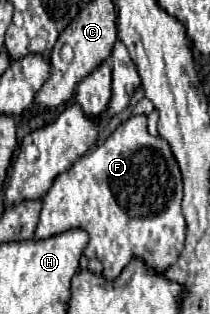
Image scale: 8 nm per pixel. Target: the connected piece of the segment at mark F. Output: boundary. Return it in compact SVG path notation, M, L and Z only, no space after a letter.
M133 115L129 121L121 123L101 145L79 157L71 169L55 177L53 187L43 197L41 221L35 227L35 239L49 239L69 229L87 231L89 243L85 247L85 257L99 259L103 263L101 275L107 281L117 279L133 259L141 259L151 271L163 273L177 261L185 243L181 197L181 173L177 173L177 161L169 151L169 145L161 137L149 135L145 115Z

